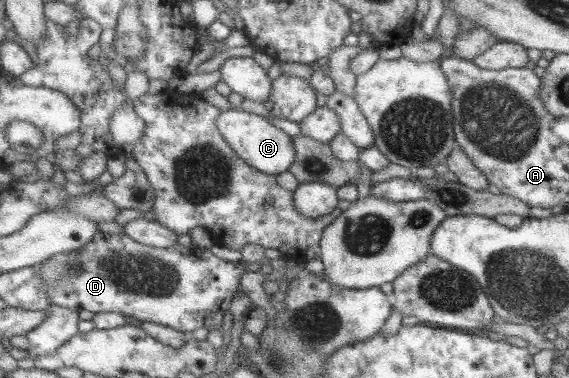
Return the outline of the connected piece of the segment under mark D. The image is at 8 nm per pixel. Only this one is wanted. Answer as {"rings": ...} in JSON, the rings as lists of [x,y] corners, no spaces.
{"rings":[[[98,232],[83,247],[62,252],[44,260],[36,266],[45,284],[49,285],[49,298],[54,305],[74,311],[122,312],[141,322],[156,322],[181,332],[196,331],[200,327],[222,333],[224,315],[240,293],[242,276],[248,271],[244,262],[226,261],[218,257],[211,248],[201,248],[194,243],[182,246],[176,242],[170,247],[146,245],[128,234]]]}

